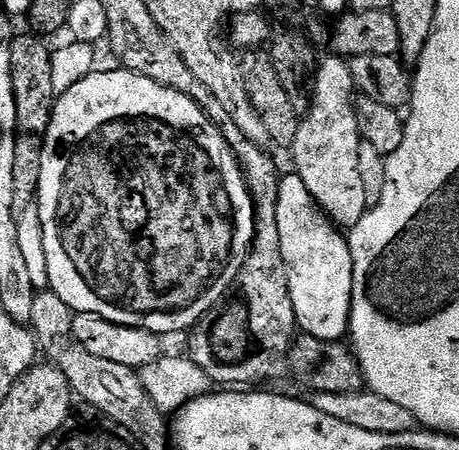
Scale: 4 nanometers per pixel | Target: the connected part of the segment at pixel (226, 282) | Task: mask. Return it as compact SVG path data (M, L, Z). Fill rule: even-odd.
M121 68L113 69L99 69L97 72L89 74L84 80L80 80L80 84L72 84L72 88L68 88L68 92L61 94L54 104L54 114L50 118L50 127L46 133L44 148L42 149L40 184L36 195L36 205L40 212L40 224L44 232L44 257L48 259L49 289L53 290L56 296L60 296L60 300L64 300L64 304L68 304L68 308L74 311L75 314L95 314L104 320L115 322L121 326L135 326L136 328L151 330L159 336L174 334L177 330L186 332L195 326L216 303L222 301L222 297L226 294L226 289L236 280L246 255L250 253L250 246L254 243L254 202L250 199L250 190L246 187L246 177L242 174L242 167L234 159L234 153L231 152L230 145L224 140L221 129L214 125L214 121L200 109L196 102L186 94L181 94L172 88L164 88L160 84L156 84L156 80L148 80L148 76L133 74L132 71Z

